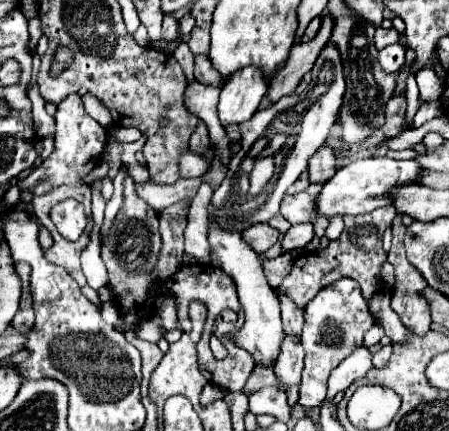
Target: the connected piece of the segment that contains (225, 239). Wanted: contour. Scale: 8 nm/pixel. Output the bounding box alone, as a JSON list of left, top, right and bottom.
[208,205,284,365]

